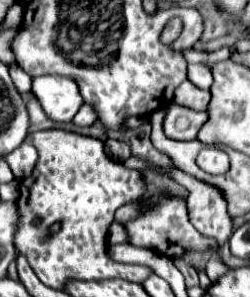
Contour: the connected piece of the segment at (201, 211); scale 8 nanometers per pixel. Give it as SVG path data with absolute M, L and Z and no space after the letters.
M164 170L164 173L187 187L189 217L197 231L207 237L215 237L221 245L227 243L233 233L233 219L227 215L227 201L221 189L205 181L197 181L197 177L189 177L183 171Z

